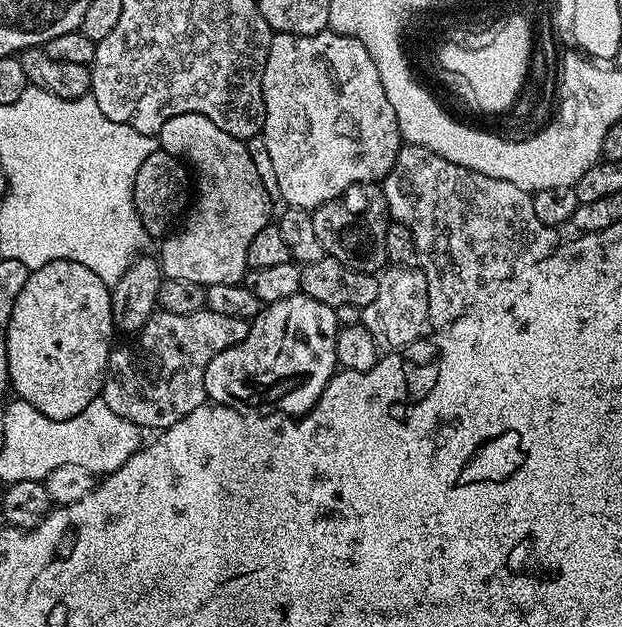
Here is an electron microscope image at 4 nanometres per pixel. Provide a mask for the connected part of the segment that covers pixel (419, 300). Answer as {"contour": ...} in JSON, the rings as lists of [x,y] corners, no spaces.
{"contour":[[[389,267],[377,277],[375,299],[361,310],[360,324],[371,331],[371,339],[375,339],[378,350],[396,351],[422,336],[428,320],[425,274],[417,267]]]}

